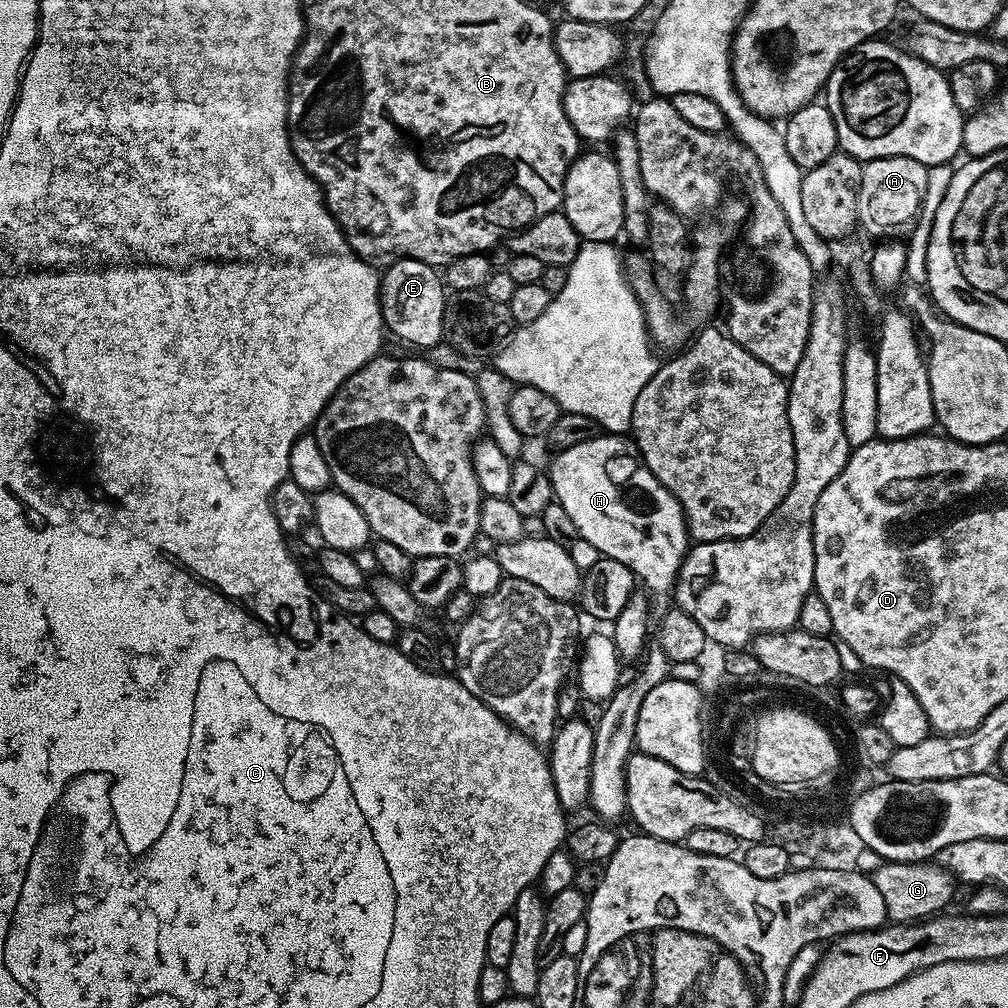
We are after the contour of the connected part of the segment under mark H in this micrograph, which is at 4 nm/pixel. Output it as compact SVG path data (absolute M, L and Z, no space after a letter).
M601 434L593 440L582 442L581 445L570 446L569 449L557 451L554 457L556 457L556 461L553 462L552 468L550 467L554 500L555 503L562 506L562 510L566 510L566 514L570 514L570 519L574 521L574 526L578 526L580 539L592 543L599 550L601 557L622 562L622 566L626 566L631 570L636 575L637 581L654 597L654 608L655 610L657 608L657 613L663 614L667 612L670 607L670 597L673 595L676 586L676 575L680 572L680 567L684 562L685 556L688 555L690 547L688 523L684 520L684 511L680 503L674 498L674 494L670 494L670 490L666 490L662 486L662 482L658 482L658 478L654 478L654 474L645 466L644 459L637 452L635 443L620 434Z

